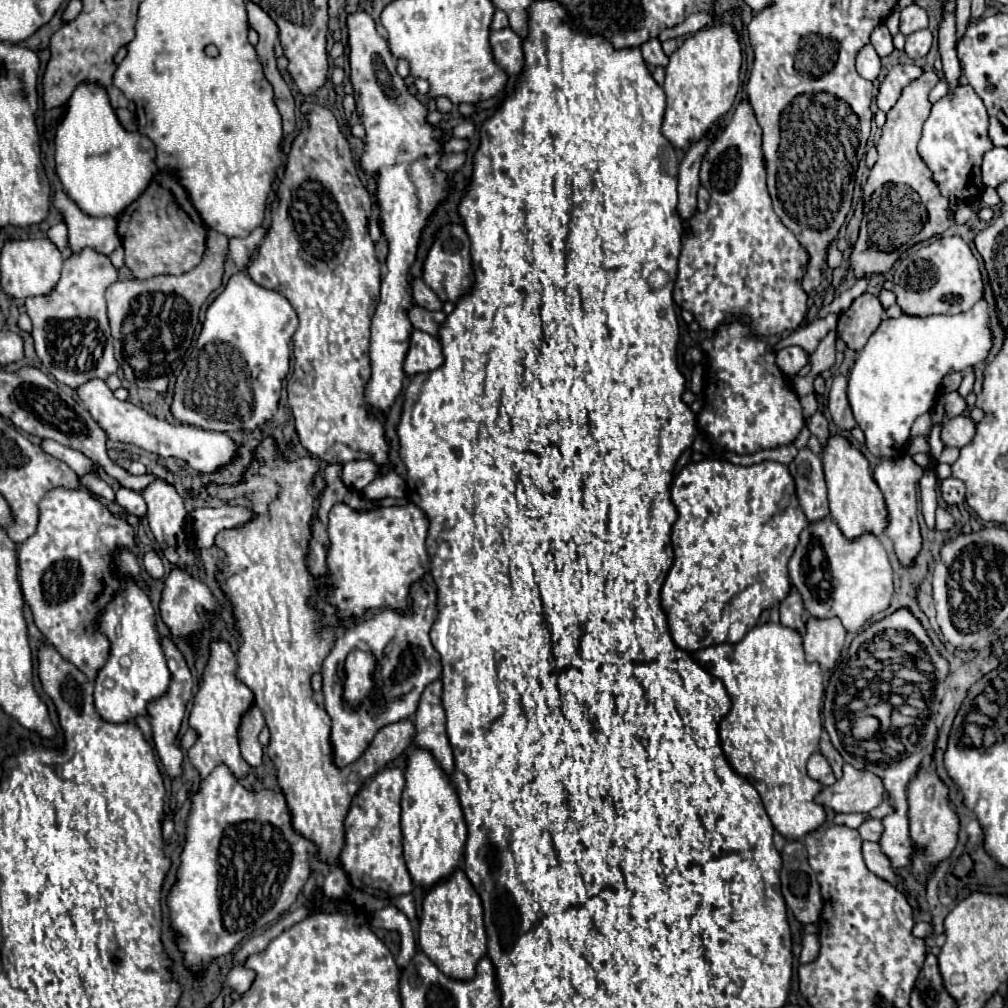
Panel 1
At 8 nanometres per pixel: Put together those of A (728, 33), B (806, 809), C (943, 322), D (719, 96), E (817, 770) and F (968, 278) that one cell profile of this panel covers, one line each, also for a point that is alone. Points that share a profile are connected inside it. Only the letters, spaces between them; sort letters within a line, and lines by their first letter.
A D
B
C
E
F

